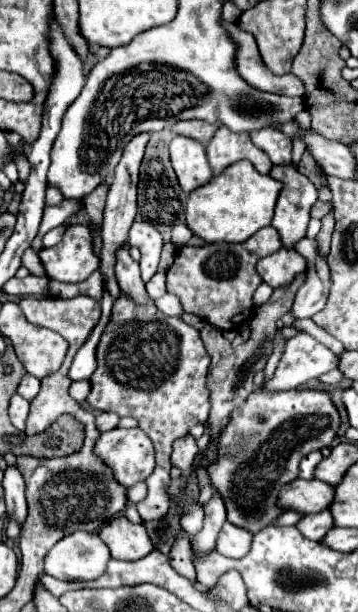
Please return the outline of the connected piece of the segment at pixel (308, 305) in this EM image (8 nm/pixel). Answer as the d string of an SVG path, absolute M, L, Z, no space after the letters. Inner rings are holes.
M303 238L295 246L295 250L307 260L307 278L295 294L293 314L295 318L311 318L327 304L329 288L331 288L331 272L329 272L327 256L319 254L317 250L317 240Z

